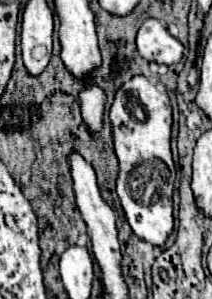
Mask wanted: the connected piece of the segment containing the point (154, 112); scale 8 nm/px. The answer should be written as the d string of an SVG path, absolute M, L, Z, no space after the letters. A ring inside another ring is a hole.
M146 76L130 78L114 96L110 106L110 122L114 152L120 164L116 192L126 220L138 238L154 246L162 246L174 228L172 192L176 180L176 168L170 154L172 108L166 88L162 84L152 84Z

